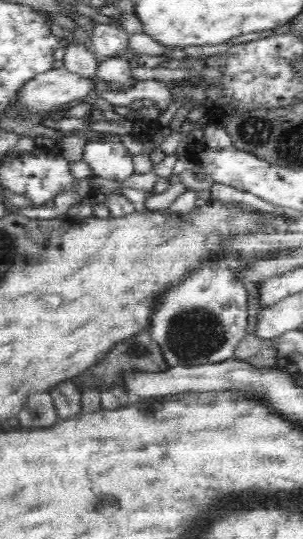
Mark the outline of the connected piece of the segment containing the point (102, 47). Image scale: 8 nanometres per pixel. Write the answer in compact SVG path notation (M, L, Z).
M95 23L90 40L97 54L104 59L115 59L129 46L129 33L115 23Z

